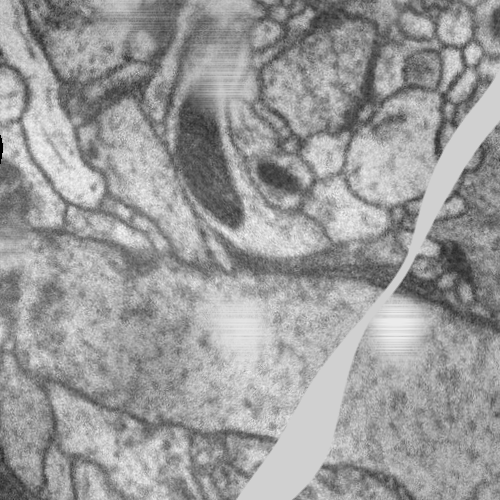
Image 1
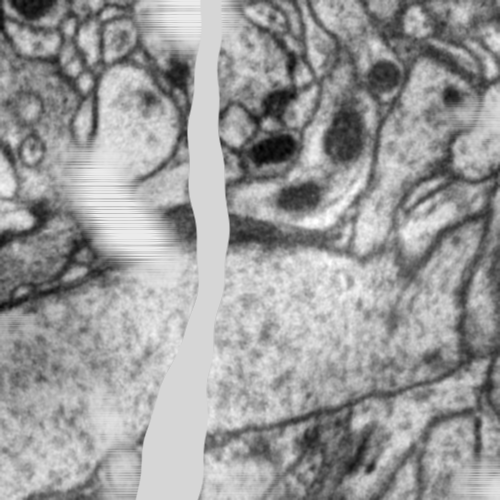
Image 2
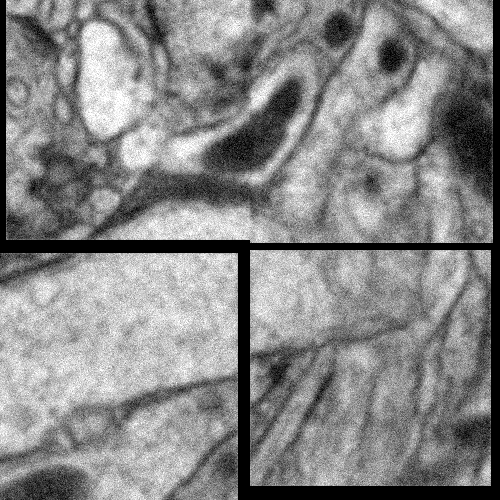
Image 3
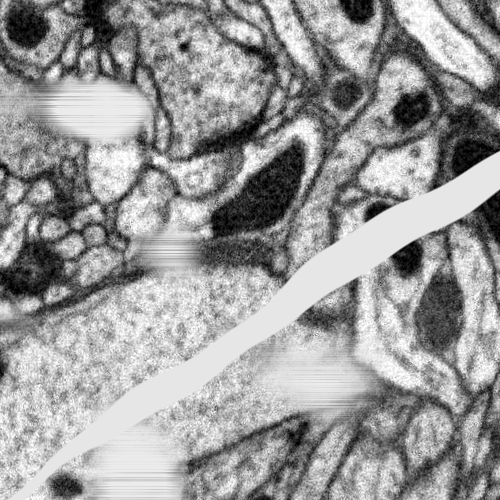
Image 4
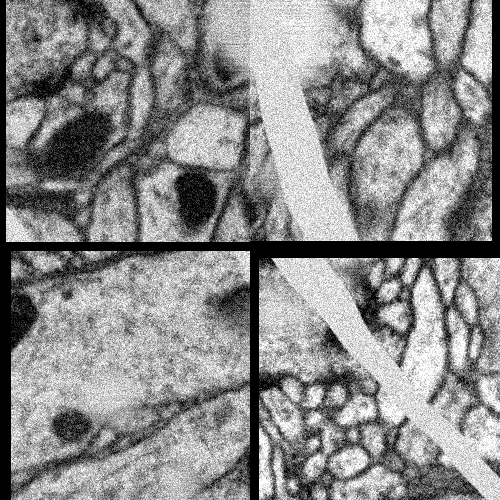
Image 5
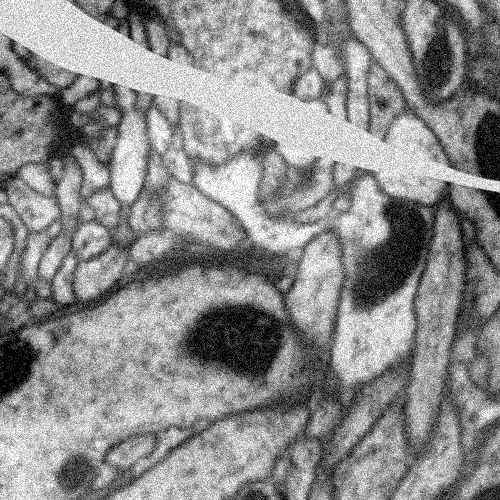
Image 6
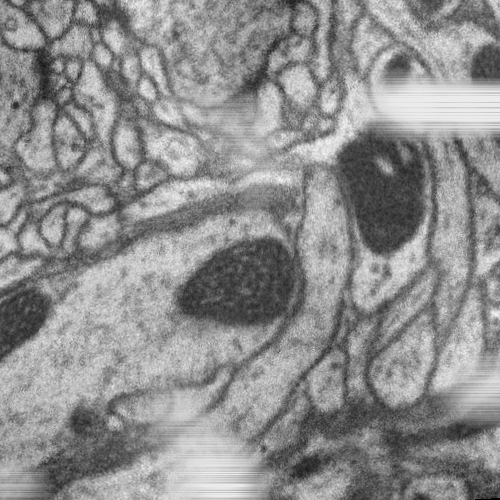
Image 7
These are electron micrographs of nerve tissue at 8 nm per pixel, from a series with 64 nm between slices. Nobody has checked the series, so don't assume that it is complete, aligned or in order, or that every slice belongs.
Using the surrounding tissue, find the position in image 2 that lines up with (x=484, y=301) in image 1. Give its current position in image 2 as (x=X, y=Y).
(x=59, y=273)

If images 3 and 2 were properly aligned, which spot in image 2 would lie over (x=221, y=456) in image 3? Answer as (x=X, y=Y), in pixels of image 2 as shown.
(x=274, y=499)

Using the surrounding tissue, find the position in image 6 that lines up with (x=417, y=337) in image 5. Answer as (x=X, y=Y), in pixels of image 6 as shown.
(x=122, y=130)

